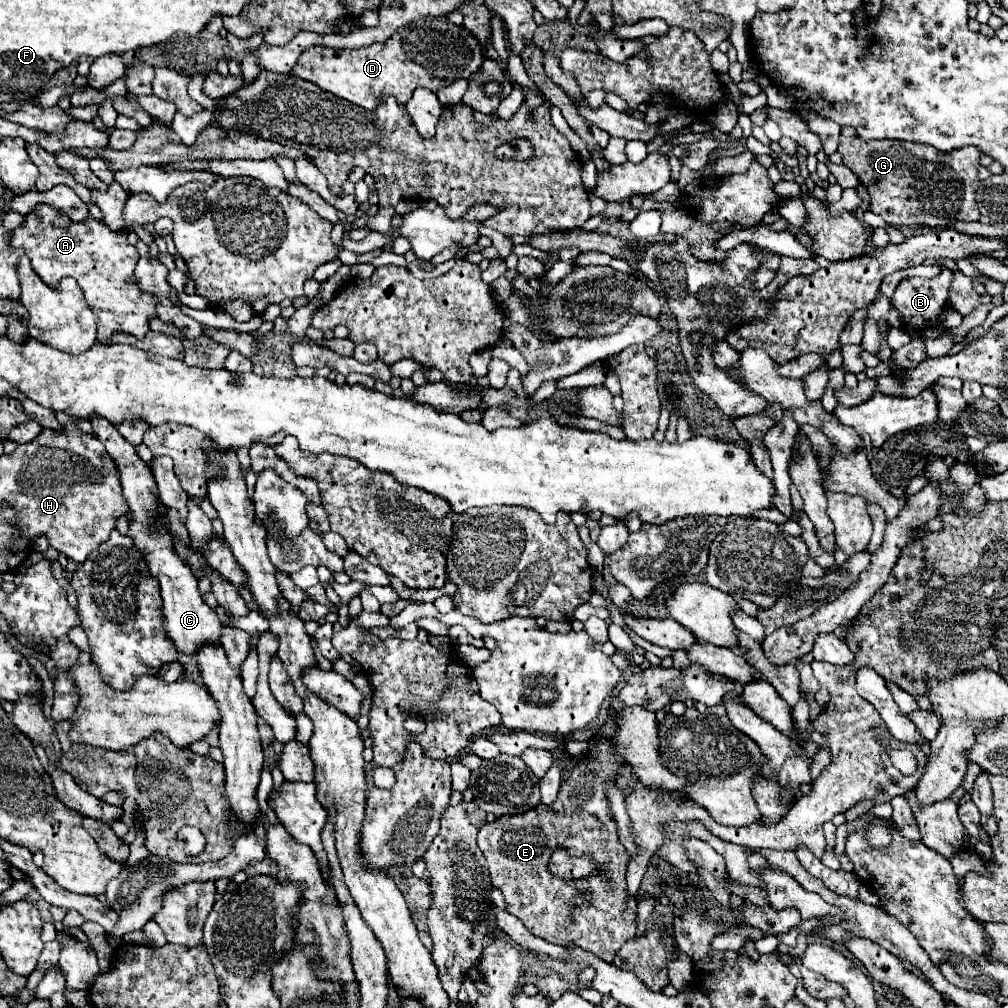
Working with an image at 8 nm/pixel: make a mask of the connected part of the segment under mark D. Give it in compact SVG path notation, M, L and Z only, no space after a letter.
M424 17L398 29L386 43L358 49L310 47L302 51L290 75L372 111L378 101L390 95L396 97L398 103L406 103L418 87L438 91L456 79L468 79L472 75L472 59L476 73L484 55L478 39L464 25L454 25L448 19Z

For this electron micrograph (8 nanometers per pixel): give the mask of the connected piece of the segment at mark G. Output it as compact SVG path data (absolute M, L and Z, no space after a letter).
M888 139L876 143L838 145L844 165L858 175L868 189L870 211L880 215L894 227L926 227L946 229L956 221L978 221L980 211L976 203L978 159L976 147L960 147L956 151L936 151L918 143L892 143Z

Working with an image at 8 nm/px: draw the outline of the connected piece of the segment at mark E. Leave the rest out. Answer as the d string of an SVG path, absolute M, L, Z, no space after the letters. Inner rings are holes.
M590 741L590 745L590 757L578 761L570 779L562 783L552 807L540 805L524 815L504 815L482 825L478 831L478 847L488 861L492 885L504 893L510 915L518 917L536 937L548 943L578 943L606 963L612 963L616 951L636 937L638 901L626 889L626 863L630 855L618 839L618 827L606 799L608 779L616 779L616 771L622 763L616 755L608 755L600 743ZM556 847L566 847L570 855L592 853L604 871L580 881L560 879L552 875L546 865Z

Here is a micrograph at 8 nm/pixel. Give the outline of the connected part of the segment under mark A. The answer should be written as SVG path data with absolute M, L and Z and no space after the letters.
M40 205L38 211L26 215L22 227L14 229L10 245L26 251L34 273L46 285L56 287L64 277L74 277L78 281L88 307L92 307L98 317L100 343L108 343L110 335L116 331L130 333L138 339L150 331L148 319L156 317L156 303L152 295L142 293L136 285L134 269L138 263L138 251L126 243L126 233L110 231L104 223L92 217L84 223L74 223L62 211Z

